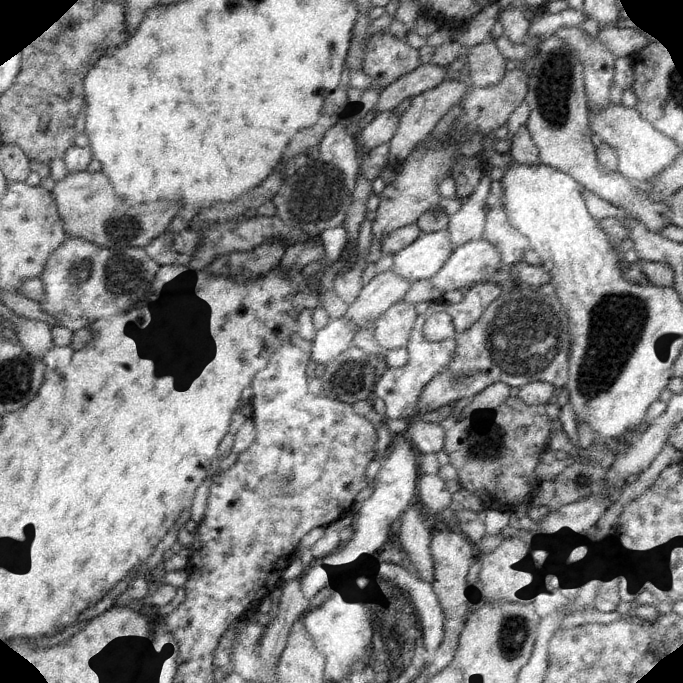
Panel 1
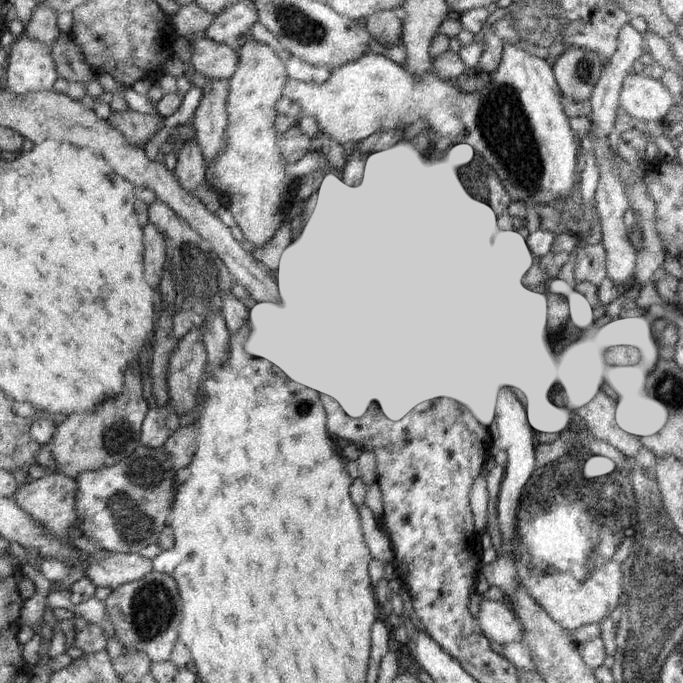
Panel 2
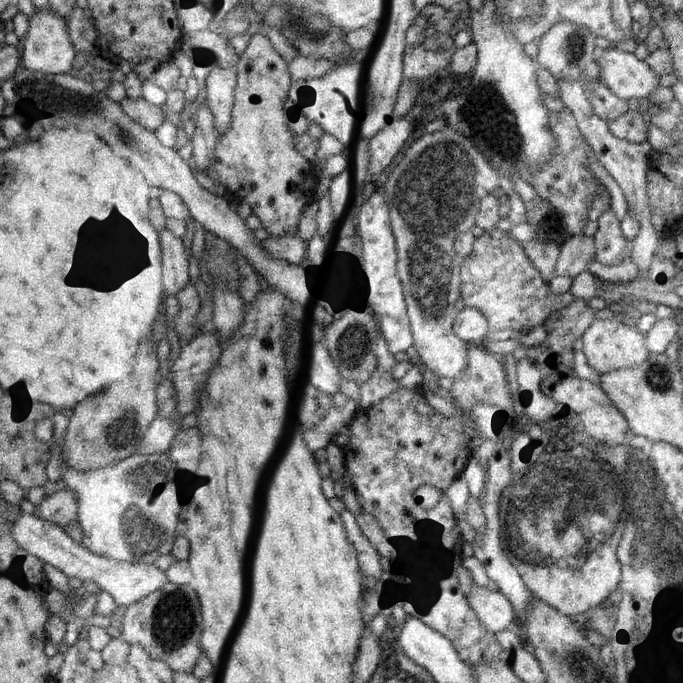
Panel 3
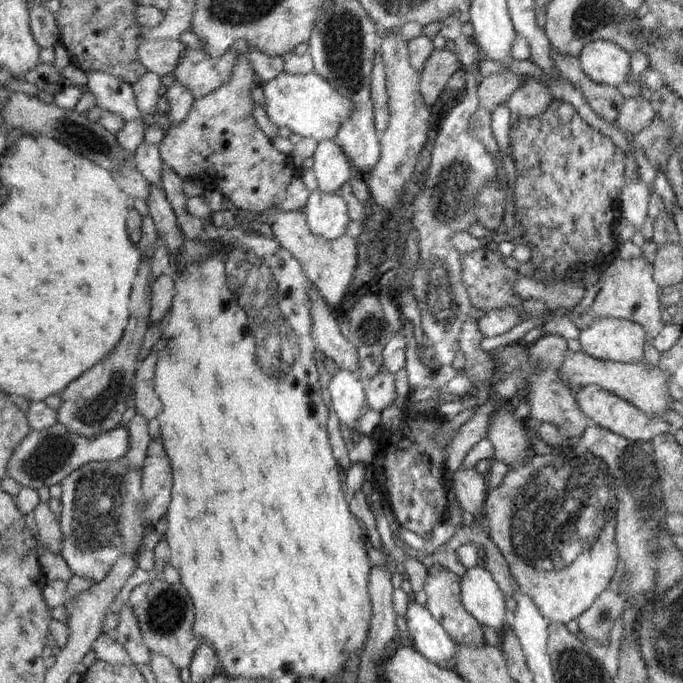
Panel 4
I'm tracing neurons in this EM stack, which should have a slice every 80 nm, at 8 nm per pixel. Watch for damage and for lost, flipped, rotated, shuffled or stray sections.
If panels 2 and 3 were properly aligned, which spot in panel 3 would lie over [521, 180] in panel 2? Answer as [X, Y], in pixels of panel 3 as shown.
[510, 168]

